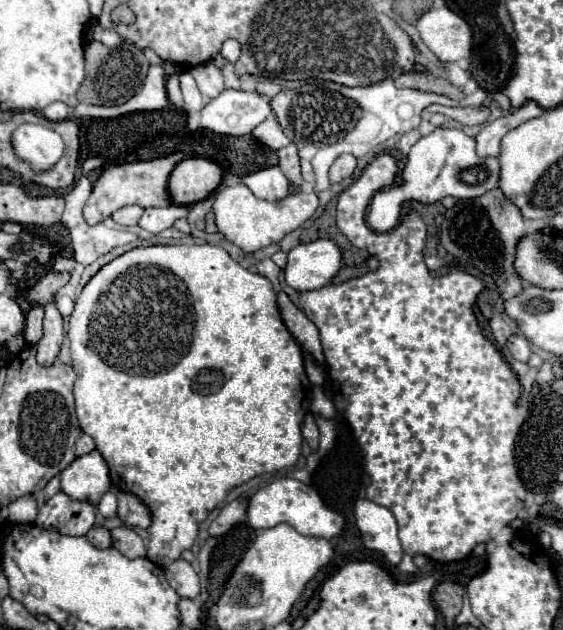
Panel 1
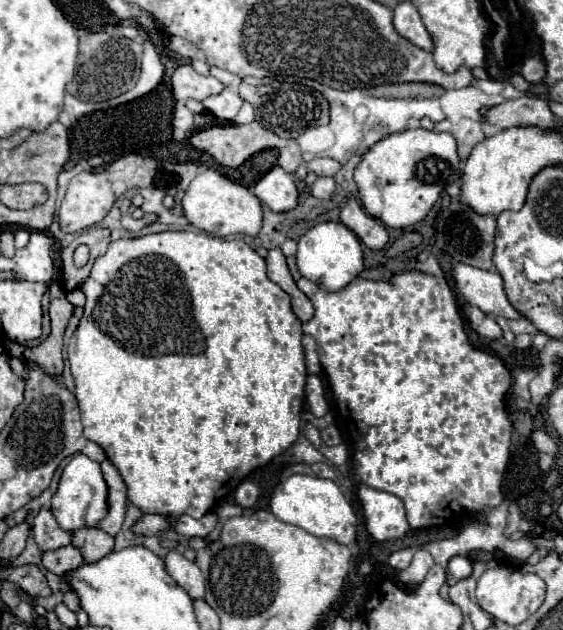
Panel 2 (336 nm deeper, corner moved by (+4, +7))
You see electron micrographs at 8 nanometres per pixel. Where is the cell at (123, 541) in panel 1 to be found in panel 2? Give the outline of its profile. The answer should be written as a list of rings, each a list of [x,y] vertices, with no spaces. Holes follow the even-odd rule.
[[[79,528],[73,532],[73,546],[81,550],[83,562],[93,564],[113,550],[115,538],[101,532],[99,528]]]

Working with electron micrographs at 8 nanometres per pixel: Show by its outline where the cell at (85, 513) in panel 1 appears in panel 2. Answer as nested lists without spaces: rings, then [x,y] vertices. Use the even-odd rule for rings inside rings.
[[[41,508],[41,512],[33,520],[33,538],[41,552],[57,550],[61,546],[71,544],[71,534],[61,530],[59,524],[55,522],[51,510],[45,510],[45,508]]]

